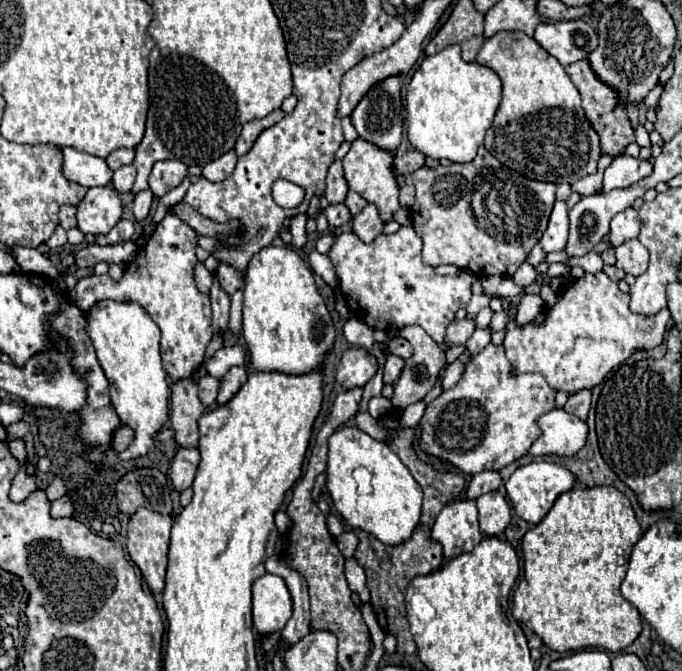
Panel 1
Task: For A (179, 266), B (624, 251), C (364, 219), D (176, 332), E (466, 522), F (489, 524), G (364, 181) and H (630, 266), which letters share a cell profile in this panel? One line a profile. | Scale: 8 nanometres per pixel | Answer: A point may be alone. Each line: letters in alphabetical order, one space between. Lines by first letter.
A D
B H
C
E
F
G

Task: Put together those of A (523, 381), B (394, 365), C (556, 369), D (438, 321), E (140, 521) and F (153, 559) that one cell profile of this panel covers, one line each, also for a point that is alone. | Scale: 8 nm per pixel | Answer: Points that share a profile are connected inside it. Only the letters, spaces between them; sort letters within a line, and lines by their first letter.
A
B
C
D
E F

